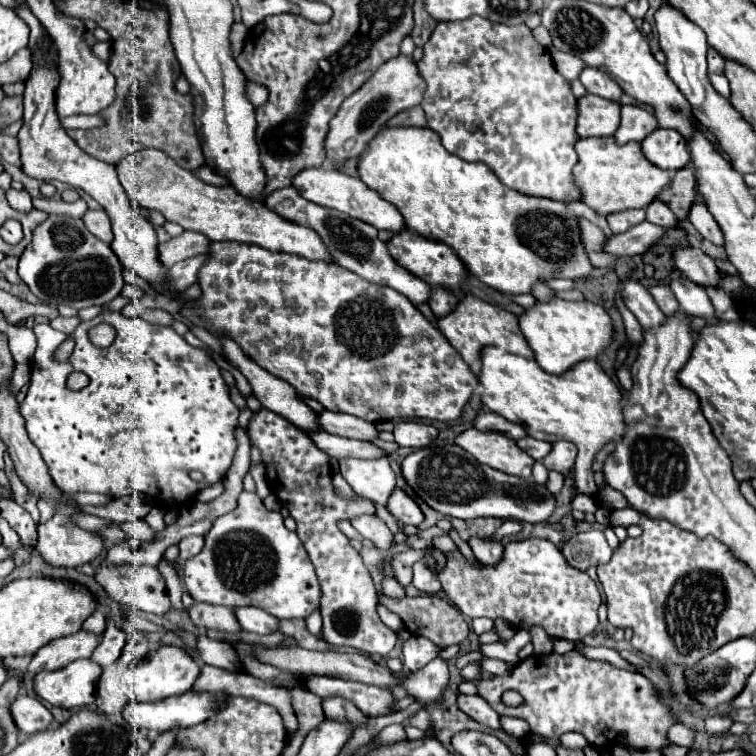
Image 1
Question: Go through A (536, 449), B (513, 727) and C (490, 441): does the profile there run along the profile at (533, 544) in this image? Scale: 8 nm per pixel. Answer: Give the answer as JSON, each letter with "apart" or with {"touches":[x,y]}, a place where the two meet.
{"A":"apart","B":"apart","C":"apart"}

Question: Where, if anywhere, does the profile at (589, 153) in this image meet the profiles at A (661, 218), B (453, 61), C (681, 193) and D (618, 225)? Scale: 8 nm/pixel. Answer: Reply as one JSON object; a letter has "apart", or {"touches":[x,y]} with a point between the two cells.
{"A":{"touches":[650,203]},"B":{"touches":[573,167]},"C":{"touches":[666,186]},"D":{"touches":[626,209]}}

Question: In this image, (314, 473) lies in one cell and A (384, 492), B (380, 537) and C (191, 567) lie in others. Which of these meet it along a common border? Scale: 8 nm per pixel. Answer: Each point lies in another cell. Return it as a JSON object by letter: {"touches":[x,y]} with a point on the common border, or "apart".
{"A":{"touches":[366,499]},"B":{"touches":[363,515]},"C":{"touches":[313,567]}}

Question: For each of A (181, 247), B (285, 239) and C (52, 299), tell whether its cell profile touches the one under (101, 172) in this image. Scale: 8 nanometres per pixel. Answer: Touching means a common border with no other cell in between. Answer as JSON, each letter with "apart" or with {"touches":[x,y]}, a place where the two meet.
{"A":{"touches":[158,258]},"B":{"touches":[133,205]},"C":{"touches":[116,255]}}

